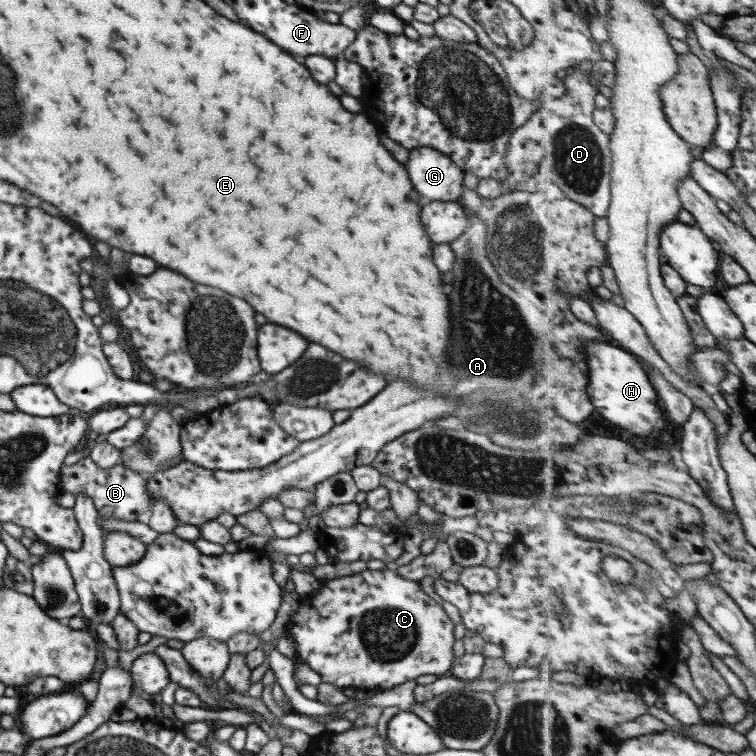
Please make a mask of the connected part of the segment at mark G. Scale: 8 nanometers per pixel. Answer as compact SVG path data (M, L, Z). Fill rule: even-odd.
M416 147L409 153L408 162L402 166L423 201L460 202L464 172L448 156L430 147Z

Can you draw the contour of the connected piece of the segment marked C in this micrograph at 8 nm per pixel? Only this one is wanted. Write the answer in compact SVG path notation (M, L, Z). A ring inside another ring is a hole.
M364 570L364 572L355 573L352 576L334 578L326 580L320 584L320 588L314 596L303 597L299 608L290 616L287 623L286 632L296 643L296 655L303 662L308 664L311 670L320 674L323 682L334 684L339 688L355 687L356 689L374 689L376 691L388 690L402 684L408 680L416 680L419 676L424 675L443 675L451 669L455 660L452 645L455 643L454 626L448 614L442 609L442 606L430 598L422 589L420 582L408 580L399 576L398 573L386 570Z

